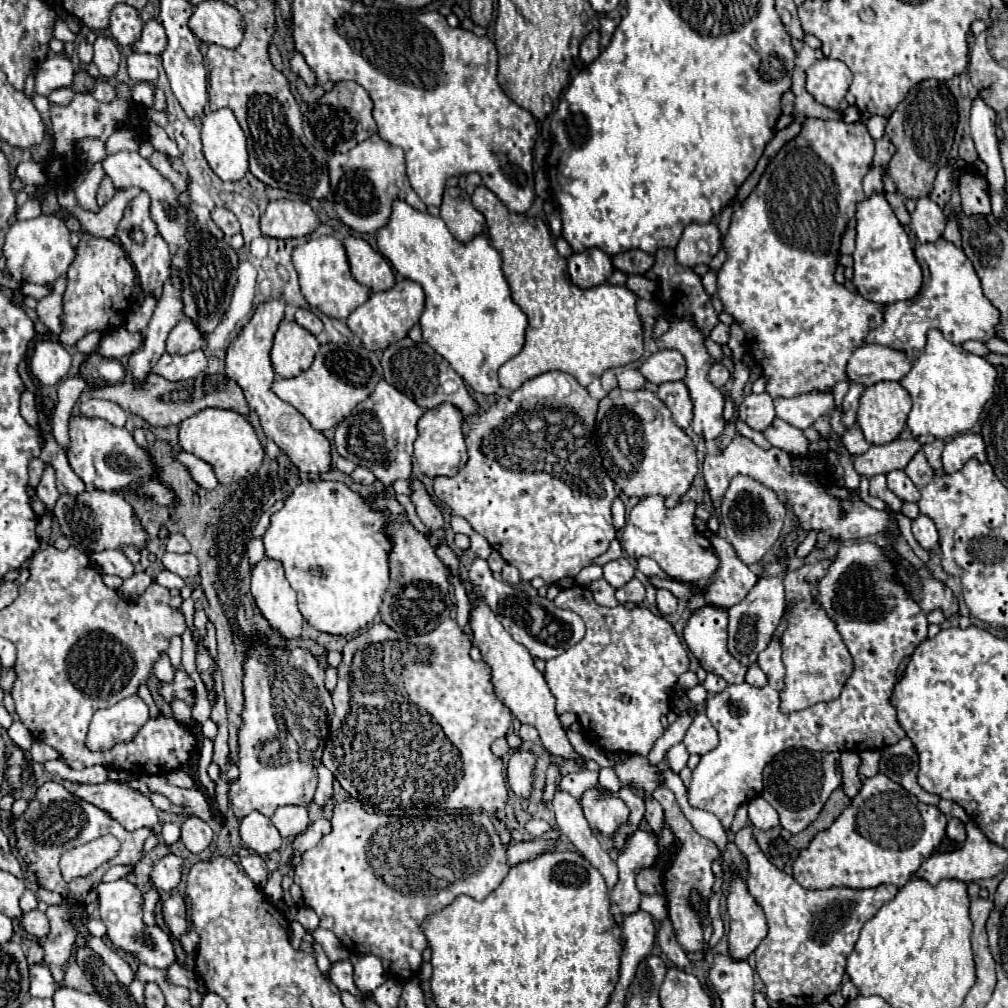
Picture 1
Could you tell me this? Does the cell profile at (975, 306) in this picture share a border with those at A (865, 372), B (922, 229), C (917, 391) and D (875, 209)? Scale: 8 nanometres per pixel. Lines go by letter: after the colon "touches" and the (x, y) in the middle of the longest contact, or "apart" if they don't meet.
A: touches (891, 348)
B: touches (929, 242)
C: touches (943, 335)
D: touches (922, 283)

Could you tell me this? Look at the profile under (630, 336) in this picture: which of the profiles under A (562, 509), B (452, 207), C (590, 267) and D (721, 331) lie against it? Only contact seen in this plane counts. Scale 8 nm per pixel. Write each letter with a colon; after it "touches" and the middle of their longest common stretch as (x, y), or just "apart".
A: touches (547, 372)
B: touches (478, 210)
C: touches (575, 284)
D: apart

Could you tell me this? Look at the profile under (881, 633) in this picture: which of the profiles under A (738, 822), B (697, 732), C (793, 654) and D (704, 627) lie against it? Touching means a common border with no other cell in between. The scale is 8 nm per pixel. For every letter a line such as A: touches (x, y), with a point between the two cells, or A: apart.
A: touches (735, 813)
B: touches (717, 734)
C: touches (842, 640)
D: touches (736, 683)

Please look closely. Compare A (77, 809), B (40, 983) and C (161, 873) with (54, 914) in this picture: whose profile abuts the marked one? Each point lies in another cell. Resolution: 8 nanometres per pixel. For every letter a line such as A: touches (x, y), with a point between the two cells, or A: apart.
A: touches (74, 898)
B: touches (52, 975)
C: apart

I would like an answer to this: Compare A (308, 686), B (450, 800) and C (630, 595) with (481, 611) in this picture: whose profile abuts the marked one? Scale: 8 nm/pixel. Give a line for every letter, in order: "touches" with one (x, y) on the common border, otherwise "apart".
A: apart
B: touches (494, 690)
C: apart

